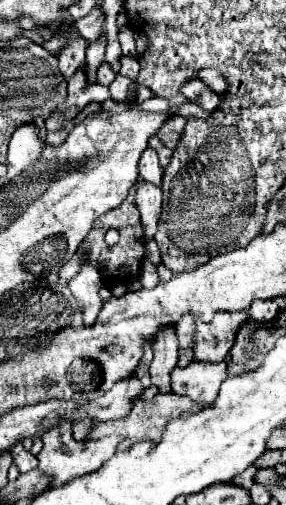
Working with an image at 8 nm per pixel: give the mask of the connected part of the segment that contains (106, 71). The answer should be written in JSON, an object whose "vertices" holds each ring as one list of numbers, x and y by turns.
{"vertices":[[102,61,102,65,100,65,100,69,98,69,98,83,102,83,102,85,110,85,112,81,114,81,114,77,116,77,116,73,112,71,112,67,106,63,106,61]]}

